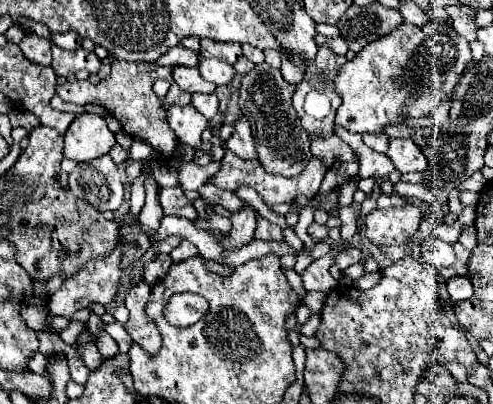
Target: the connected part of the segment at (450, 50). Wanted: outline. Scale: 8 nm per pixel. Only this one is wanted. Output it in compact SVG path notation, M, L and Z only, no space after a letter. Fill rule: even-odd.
M429 20L425 26L403 24L395 32L369 42L353 60L347 60L335 88L343 98L335 124L349 132L383 132L387 124L401 124L405 116L425 116L453 92L457 78L471 62L471 44L443 20Z

